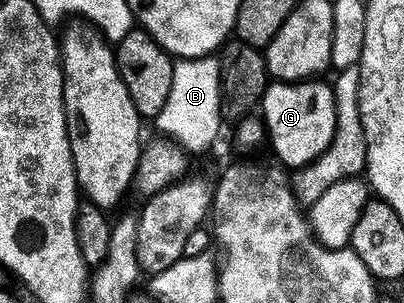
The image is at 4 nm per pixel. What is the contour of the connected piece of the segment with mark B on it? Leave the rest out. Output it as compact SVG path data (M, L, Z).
M214 56L202 60L178 60L174 66L172 95L156 121L161 135L186 149L187 153L206 152L224 129L222 118L222 66Z

